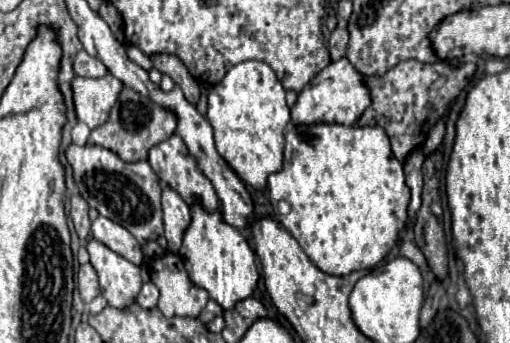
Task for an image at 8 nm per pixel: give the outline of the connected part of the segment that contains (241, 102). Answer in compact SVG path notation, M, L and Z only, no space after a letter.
M242 61L234 65L226 77L208 91L208 113L214 127L218 153L238 173L242 181L254 189L264 189L268 175L282 169L284 129L290 121L284 87L276 73L262 61Z

